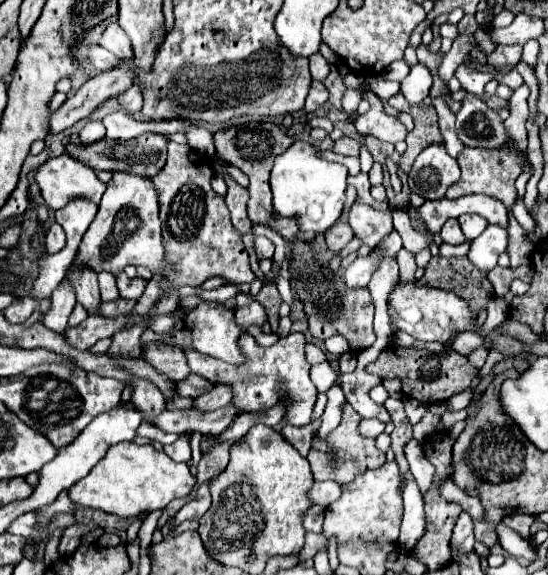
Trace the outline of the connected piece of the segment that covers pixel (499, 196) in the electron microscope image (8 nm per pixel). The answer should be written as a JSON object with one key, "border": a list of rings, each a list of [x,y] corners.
{"border":[[[522,84],[510,98],[512,114],[508,116],[508,120],[504,120],[504,126],[510,134],[510,146],[502,148],[502,150],[466,148],[462,152],[462,156],[458,158],[462,178],[454,186],[450,186],[450,192],[446,194],[446,198],[460,198],[466,194],[486,194],[486,196],[492,196],[492,198],[504,202],[508,208],[514,206],[514,202],[516,202],[514,182],[522,172],[522,164],[524,164],[524,156],[526,156],[526,120],[528,120],[526,100],[528,100],[528,96],[530,96],[530,88],[528,88],[528,84]]]}

